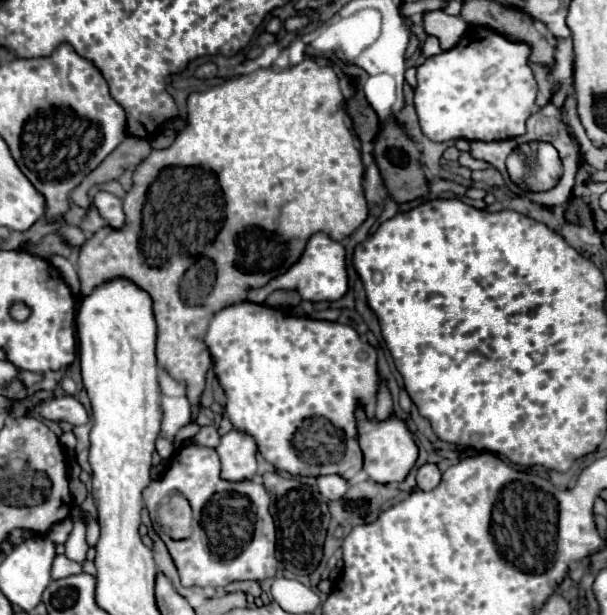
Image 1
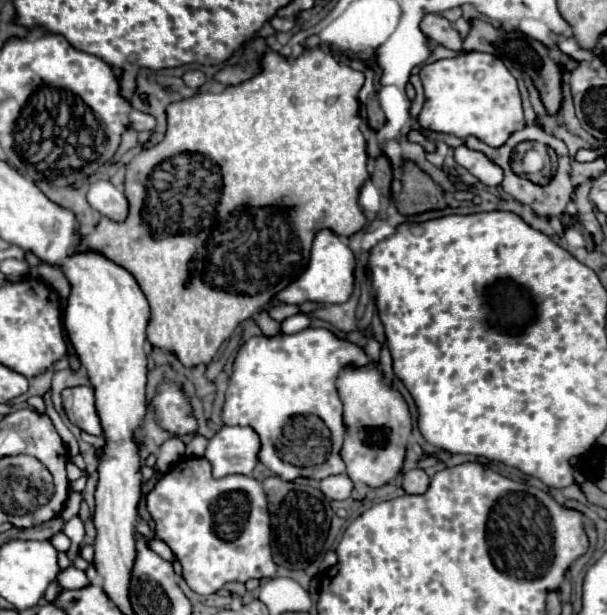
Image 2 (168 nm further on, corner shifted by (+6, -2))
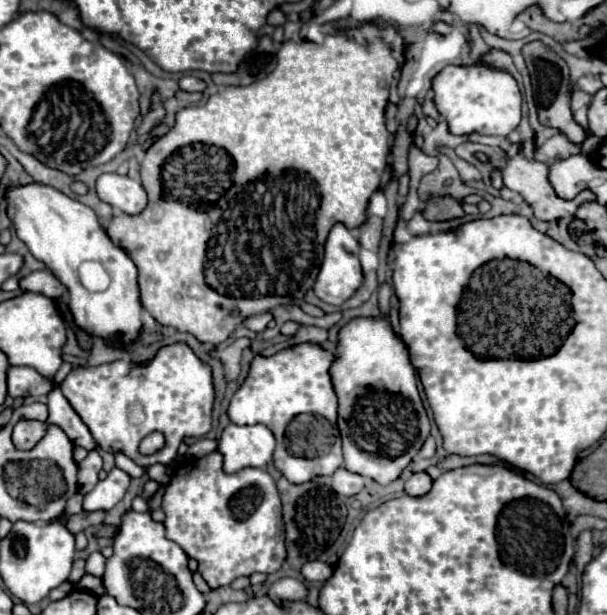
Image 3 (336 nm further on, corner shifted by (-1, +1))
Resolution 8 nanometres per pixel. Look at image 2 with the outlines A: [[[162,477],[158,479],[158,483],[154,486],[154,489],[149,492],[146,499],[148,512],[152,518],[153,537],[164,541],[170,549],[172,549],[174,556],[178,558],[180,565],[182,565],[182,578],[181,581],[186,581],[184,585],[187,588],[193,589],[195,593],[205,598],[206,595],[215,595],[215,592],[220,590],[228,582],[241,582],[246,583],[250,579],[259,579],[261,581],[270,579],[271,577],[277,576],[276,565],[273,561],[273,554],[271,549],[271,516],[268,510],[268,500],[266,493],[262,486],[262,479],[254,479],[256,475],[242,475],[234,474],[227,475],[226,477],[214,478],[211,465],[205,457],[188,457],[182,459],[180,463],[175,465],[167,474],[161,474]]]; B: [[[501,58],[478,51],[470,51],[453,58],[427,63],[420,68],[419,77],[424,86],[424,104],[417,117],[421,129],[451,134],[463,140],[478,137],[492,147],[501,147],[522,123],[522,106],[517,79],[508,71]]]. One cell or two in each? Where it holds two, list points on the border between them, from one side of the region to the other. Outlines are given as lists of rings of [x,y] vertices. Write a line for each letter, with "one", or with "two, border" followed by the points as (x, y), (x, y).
A: one
B: one

